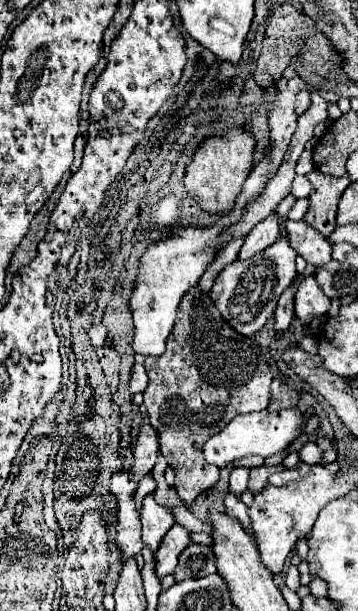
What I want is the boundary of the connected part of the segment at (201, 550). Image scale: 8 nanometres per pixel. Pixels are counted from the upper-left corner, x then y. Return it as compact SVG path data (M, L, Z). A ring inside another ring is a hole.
M188 545L178 561L178 569L174 571L176 581L194 579L194 577L206 577L210 573L216 573L214 565L214 553L206 545Z

